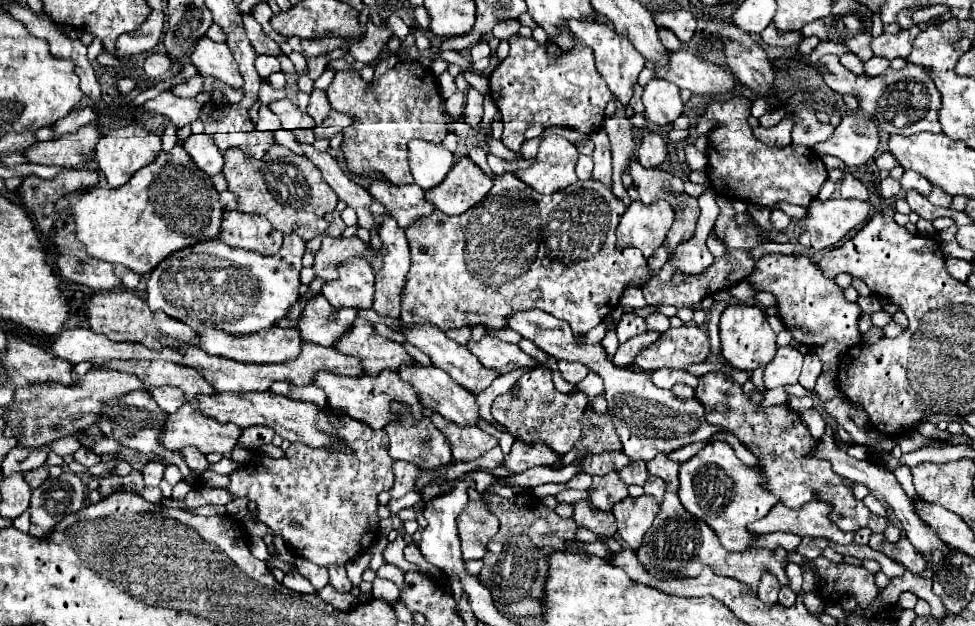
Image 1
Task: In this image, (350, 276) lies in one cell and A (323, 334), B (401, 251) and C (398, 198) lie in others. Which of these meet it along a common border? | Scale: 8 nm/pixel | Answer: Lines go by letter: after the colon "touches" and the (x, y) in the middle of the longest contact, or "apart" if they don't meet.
A: touches (336, 307)
B: touches (374, 289)
C: apart

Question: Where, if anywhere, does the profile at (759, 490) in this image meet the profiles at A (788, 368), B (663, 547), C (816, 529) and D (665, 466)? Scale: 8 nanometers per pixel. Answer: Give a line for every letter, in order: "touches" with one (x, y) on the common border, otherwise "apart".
A: apart
B: touches (709, 526)
C: touches (759, 519)
D: touches (678, 478)

